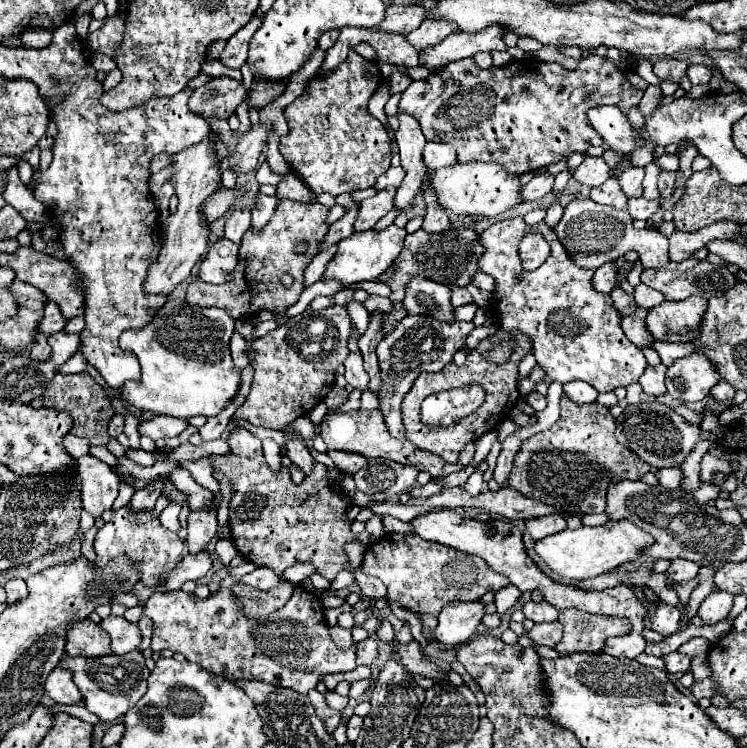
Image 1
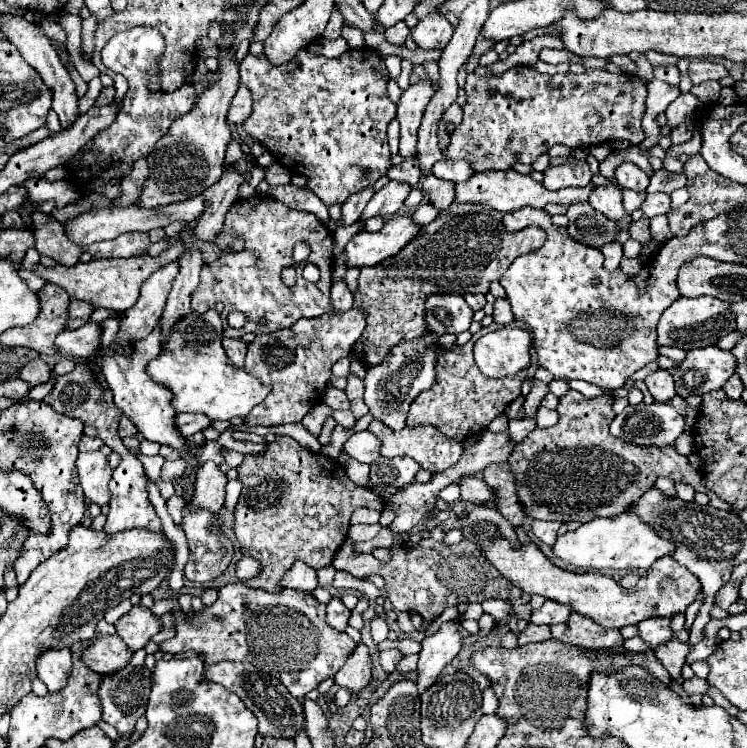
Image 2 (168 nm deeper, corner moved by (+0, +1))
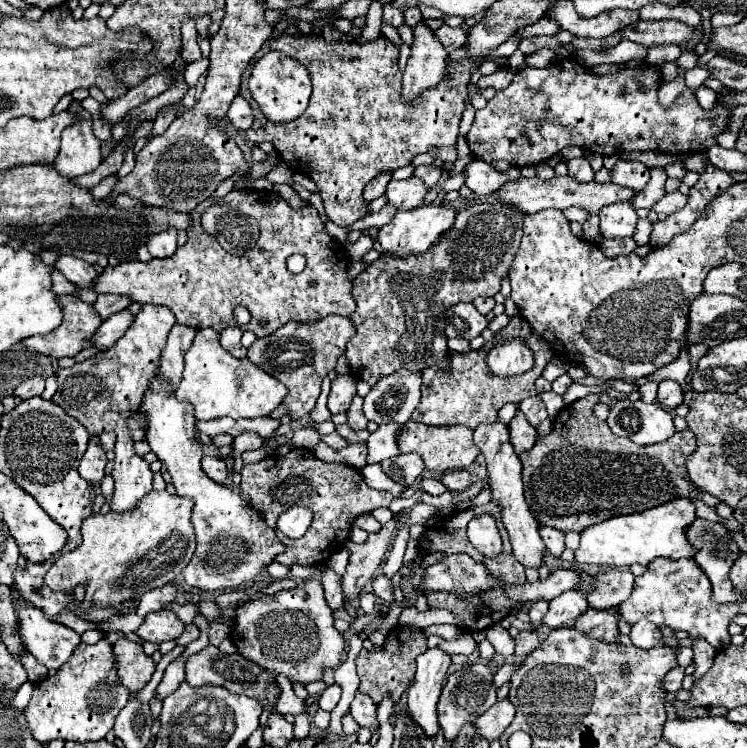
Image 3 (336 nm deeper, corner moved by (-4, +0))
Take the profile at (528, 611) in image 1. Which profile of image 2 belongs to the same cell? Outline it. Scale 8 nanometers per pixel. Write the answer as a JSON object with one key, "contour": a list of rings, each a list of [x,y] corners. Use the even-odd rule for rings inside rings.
{"contour":[[[546,600],[540,610],[532,612],[532,622],[534,624],[548,624],[548,626],[562,624],[568,620],[570,612],[572,612],[572,606],[566,606],[566,604],[554,602],[554,600]]]}

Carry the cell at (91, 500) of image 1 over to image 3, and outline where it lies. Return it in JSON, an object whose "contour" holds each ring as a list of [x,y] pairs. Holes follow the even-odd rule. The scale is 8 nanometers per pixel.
{"contour":[[[92,435],[90,437],[90,443],[88,443],[88,449],[80,461],[80,467],[78,467],[78,473],[84,481],[88,481],[90,485],[100,485],[102,479],[104,479],[104,467],[106,467],[108,459],[106,459],[106,453],[98,447],[98,441],[96,437]]]}

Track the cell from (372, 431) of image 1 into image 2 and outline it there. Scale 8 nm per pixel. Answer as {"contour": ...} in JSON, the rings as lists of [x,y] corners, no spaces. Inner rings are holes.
{"contour":[[[372,420],[372,424],[370,424],[368,430],[370,430],[372,434],[376,434],[378,438],[382,438],[382,456],[394,458],[394,456],[404,456],[404,454],[406,454],[406,456],[414,458],[424,470],[430,470],[432,474],[444,472],[446,468],[454,466],[454,464],[460,460],[462,452],[464,452],[464,446],[462,446],[460,442],[454,442],[452,438],[442,436],[442,434],[438,432],[438,428],[434,428],[434,426],[430,426],[430,424],[426,424],[426,426],[416,426],[416,428],[404,428],[404,430],[400,430],[400,432],[394,432],[394,430],[390,430],[388,426],[384,426],[382,422]]]}

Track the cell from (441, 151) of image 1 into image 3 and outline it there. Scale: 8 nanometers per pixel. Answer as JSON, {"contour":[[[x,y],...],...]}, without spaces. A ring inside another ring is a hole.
{"contour":[[[474,159],[474,161],[470,161],[470,163],[464,167],[464,177],[466,177],[466,179],[464,179],[464,185],[470,187],[474,193],[478,193],[478,195],[490,195],[490,193],[494,193],[502,183],[520,177],[520,169],[510,167],[508,173],[498,173],[492,165]]]}

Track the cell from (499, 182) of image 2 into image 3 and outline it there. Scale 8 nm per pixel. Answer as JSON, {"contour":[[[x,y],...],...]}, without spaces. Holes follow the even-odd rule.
{"contour":[[[564,175],[564,177],[552,177],[550,181],[544,181],[544,179],[538,179],[538,177],[532,177],[532,179],[520,177],[520,179],[504,183],[494,195],[500,197],[502,201],[506,201],[506,203],[512,203],[514,207],[518,207],[524,213],[536,213],[536,211],[542,211],[542,209],[580,207],[580,209],[586,209],[588,213],[594,215],[608,203],[630,201],[630,195],[634,195],[634,191],[630,191],[626,187],[618,187],[614,183],[604,183],[604,185],[600,185],[596,181],[576,183],[574,179],[568,179],[568,175]]]}

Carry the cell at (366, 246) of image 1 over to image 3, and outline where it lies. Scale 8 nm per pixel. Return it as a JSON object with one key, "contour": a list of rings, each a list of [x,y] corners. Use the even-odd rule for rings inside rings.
{"contour":[[[420,205],[418,209],[398,211],[388,225],[378,229],[378,237],[374,239],[374,249],[380,255],[394,255],[394,257],[408,257],[408,255],[416,255],[418,251],[426,251],[430,245],[438,241],[440,233],[452,227],[454,215],[456,211],[444,205]]]}

